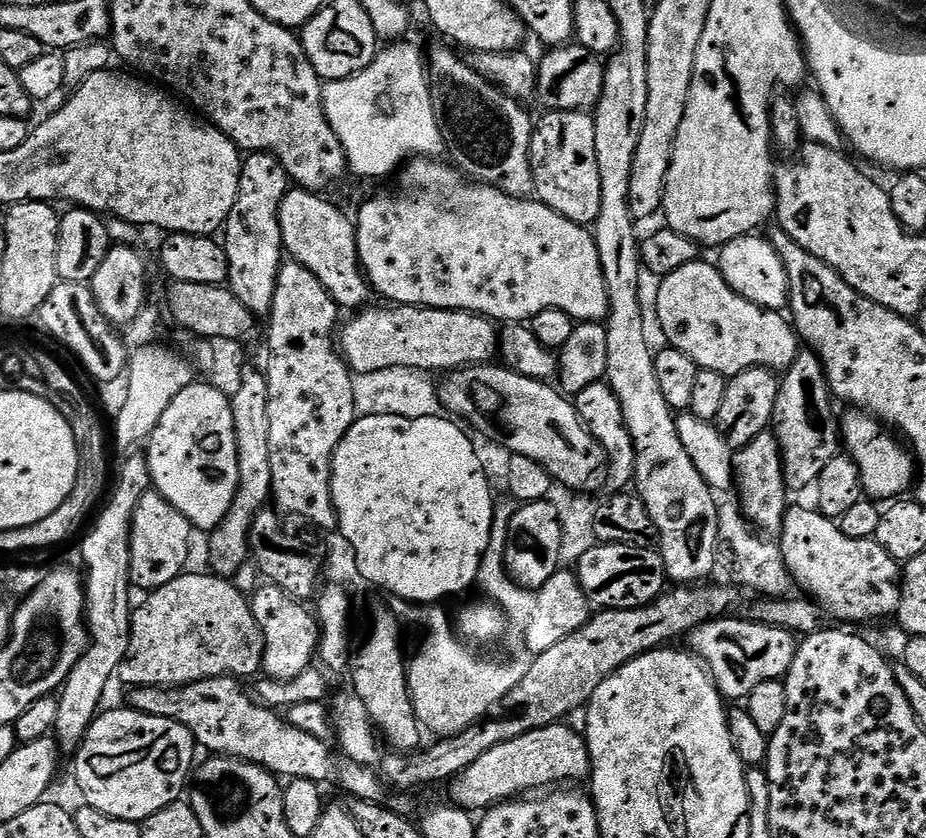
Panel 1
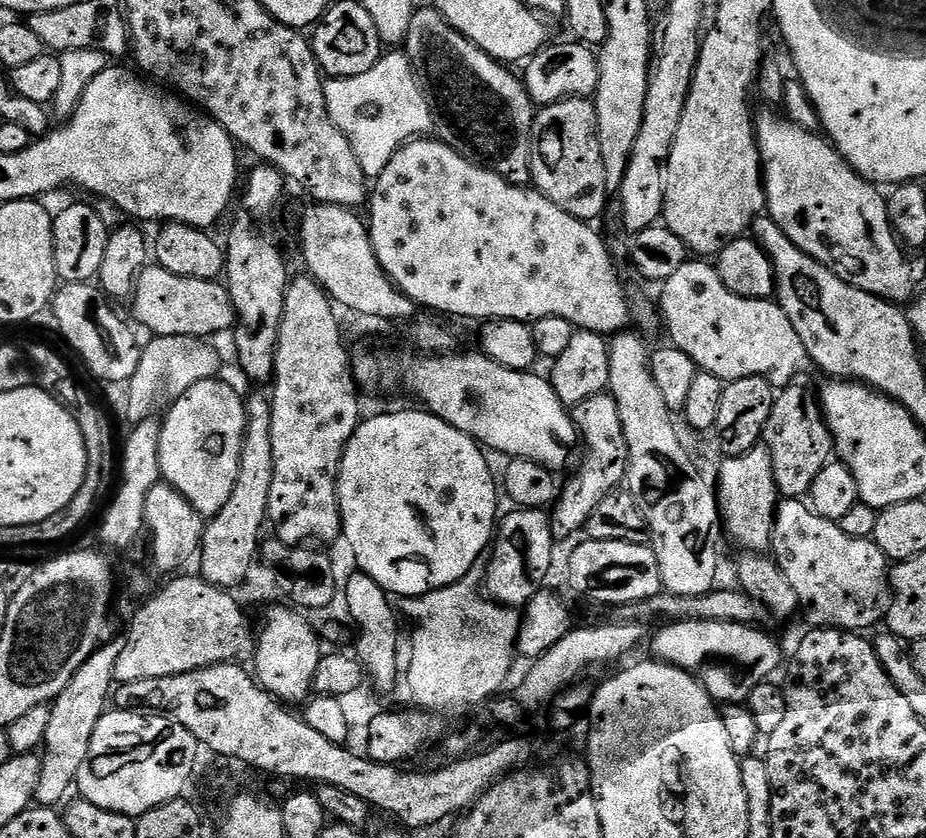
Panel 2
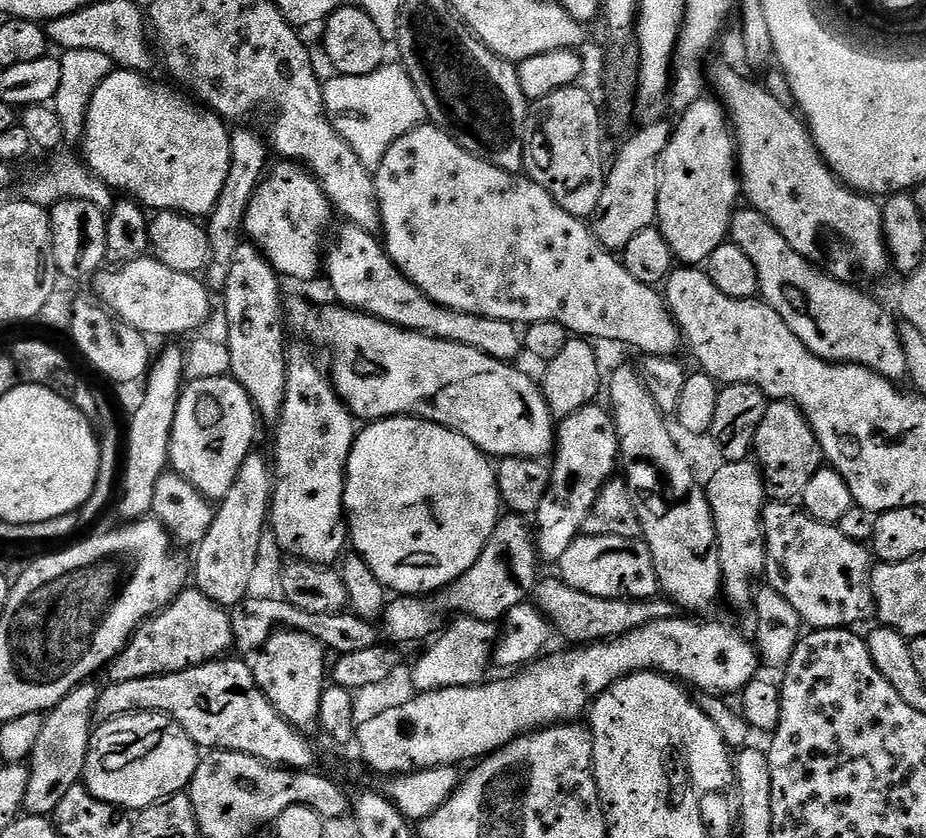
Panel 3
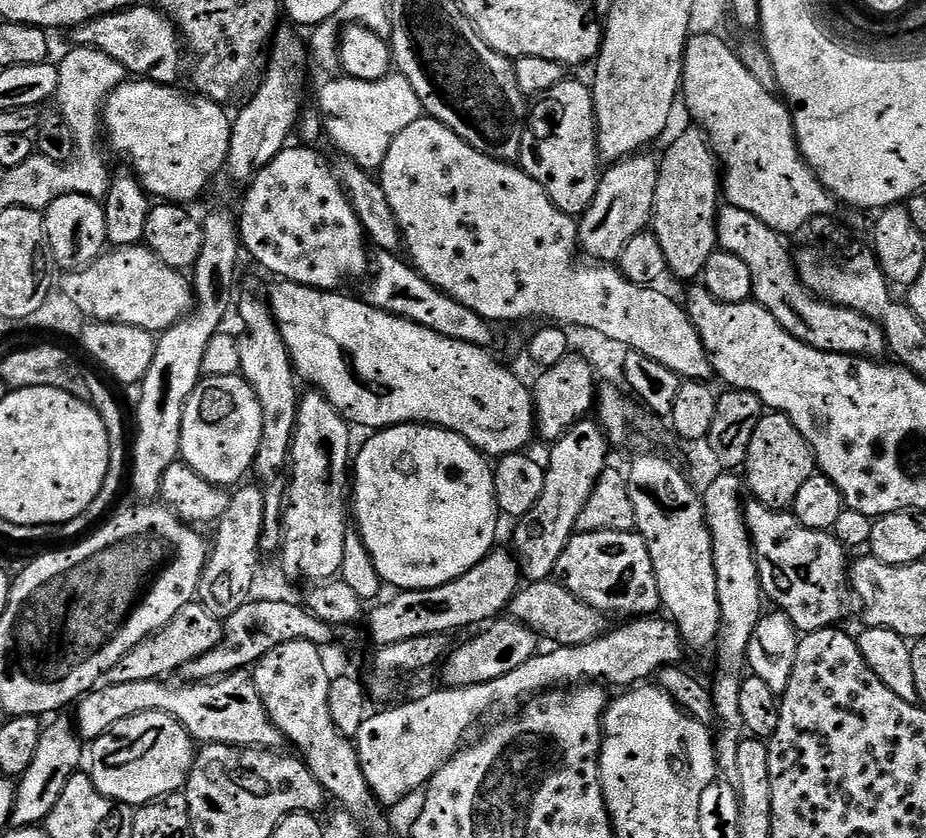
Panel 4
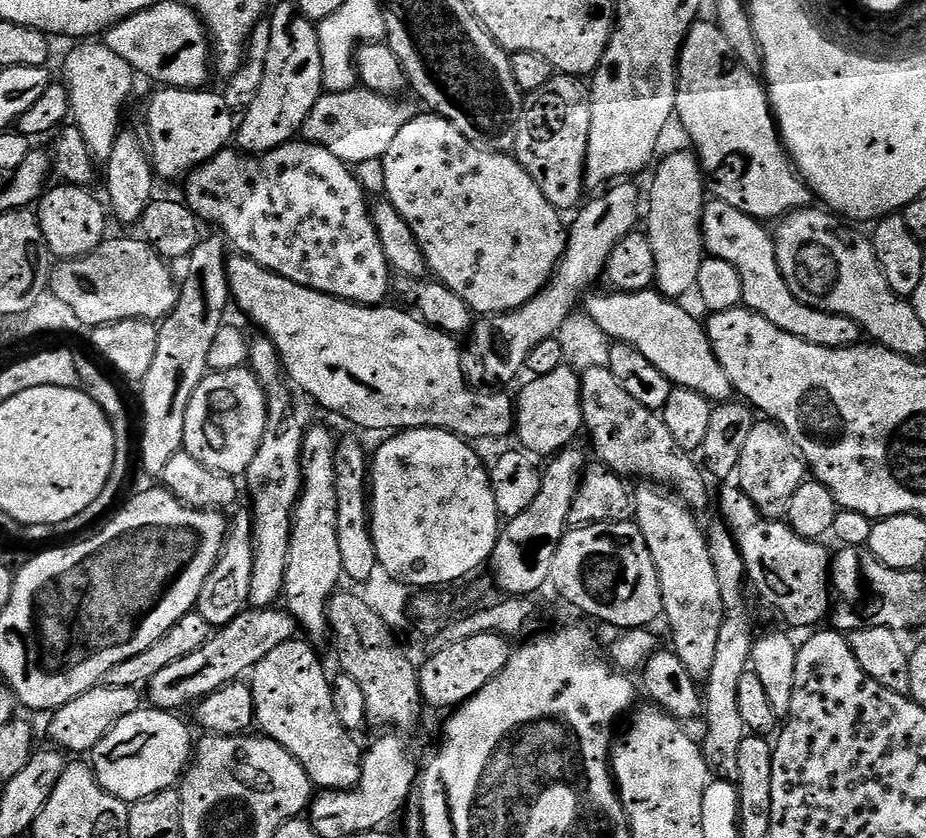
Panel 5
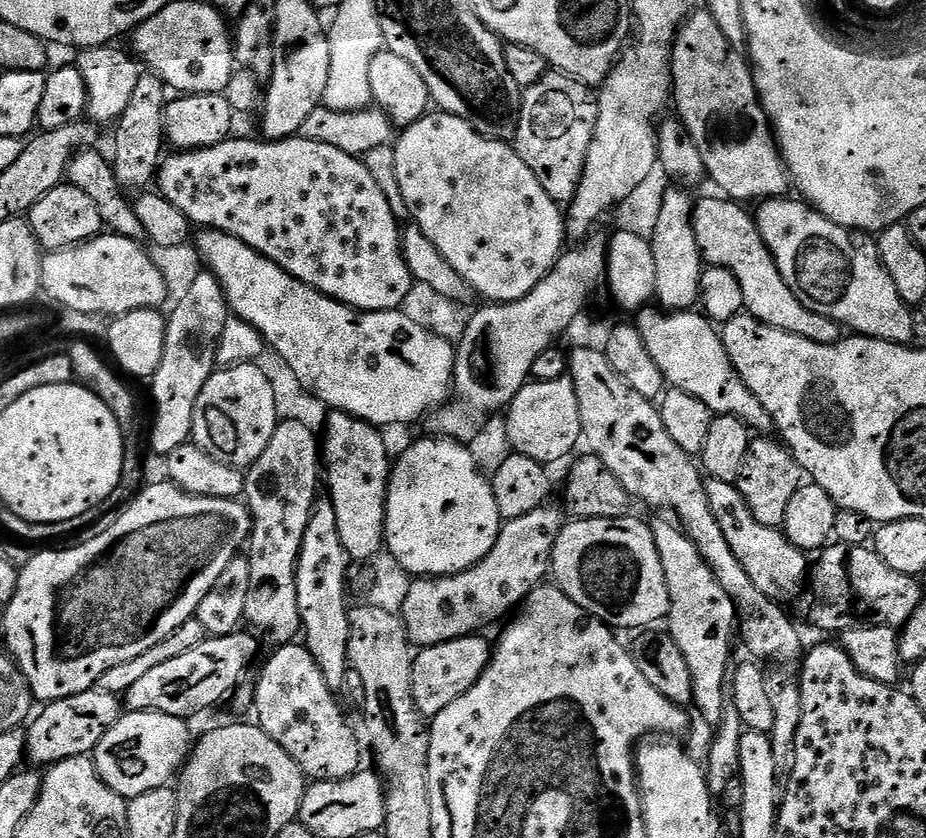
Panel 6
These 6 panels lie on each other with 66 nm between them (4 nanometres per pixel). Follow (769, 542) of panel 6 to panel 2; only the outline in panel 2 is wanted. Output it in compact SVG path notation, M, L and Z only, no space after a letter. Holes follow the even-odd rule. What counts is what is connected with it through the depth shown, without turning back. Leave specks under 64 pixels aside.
M784 498L777 503L776 521L774 522L774 530L772 531L772 547L770 552L777 566L782 570L782 574L786 574L786 582L790 582L790 586L794 586L794 594L798 594L803 611L808 611L808 620L812 623L809 625L815 626L816 628L839 628L845 632L859 633L861 630L864 630L860 628L872 628L879 620L881 623L887 617L890 606L892 605L892 582L890 579L890 561L888 557L882 554L882 550L872 539L850 538L850 534L842 534L842 530L837 521L820 517L803 499Z

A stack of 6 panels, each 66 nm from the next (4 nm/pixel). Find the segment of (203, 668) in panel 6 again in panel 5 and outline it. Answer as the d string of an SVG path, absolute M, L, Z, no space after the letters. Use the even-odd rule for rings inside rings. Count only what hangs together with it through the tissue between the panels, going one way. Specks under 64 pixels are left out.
M276 606L249 607L225 628L213 631L212 639L194 650L194 654L186 654L186 658L178 658L178 662L170 662L170 666L154 674L154 678L146 685L147 703L161 710L180 710L176 708L195 705L222 686L237 683L243 677L240 676L243 672L244 675L251 673L256 664L262 662L270 650L274 650L274 646L297 639L296 618L287 610L280 609L279 612L278 609Z

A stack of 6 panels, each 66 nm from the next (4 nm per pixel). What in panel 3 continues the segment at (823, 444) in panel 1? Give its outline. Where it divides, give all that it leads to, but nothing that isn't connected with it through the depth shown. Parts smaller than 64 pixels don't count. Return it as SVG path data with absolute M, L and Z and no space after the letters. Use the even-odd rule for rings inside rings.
M773 400L769 403L766 414L762 418L762 426L758 426L754 459L760 465L761 474L764 475L767 495L776 502L792 502L800 498L806 490L806 484L825 463L824 452L820 449L820 443L810 422L804 416L803 410L790 400Z

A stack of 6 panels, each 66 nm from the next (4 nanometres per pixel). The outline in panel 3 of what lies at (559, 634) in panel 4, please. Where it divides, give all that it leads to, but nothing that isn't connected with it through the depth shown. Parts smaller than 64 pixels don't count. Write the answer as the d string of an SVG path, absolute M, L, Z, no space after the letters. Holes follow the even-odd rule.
M554 578L554 580L541 579L536 586L534 603L544 613L544 617L548 619L549 625L555 631L557 628L569 640L567 643L572 646L607 642L619 636L630 634L630 630L638 630L638 626L646 626L650 622L658 622L666 618L677 618L678 616L678 605L673 600L667 598L653 598L650 600L611 600L610 598L598 598L594 594L586 594L582 590L574 590L574 586L570 586L561 578Z

